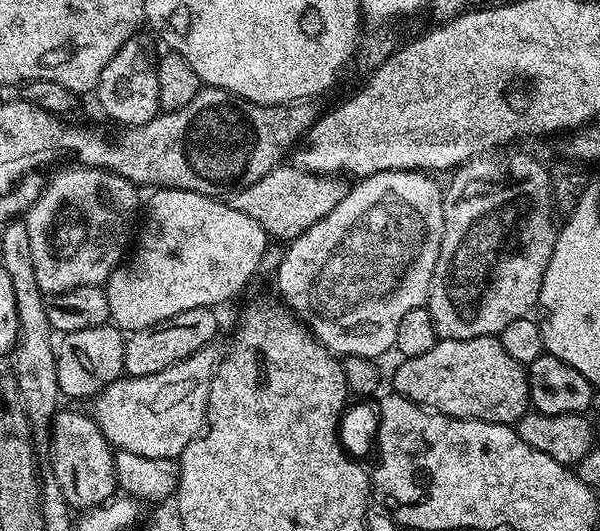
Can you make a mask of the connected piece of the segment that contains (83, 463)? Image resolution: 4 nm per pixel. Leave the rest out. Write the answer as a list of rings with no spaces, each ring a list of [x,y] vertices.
[[[59,409],[50,424],[48,460],[51,460],[49,467],[71,507],[93,508],[115,497],[118,481],[114,471],[114,450],[89,413]]]

